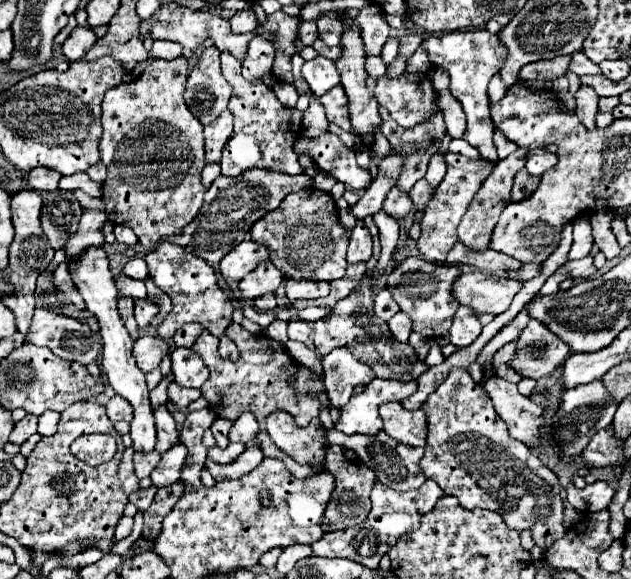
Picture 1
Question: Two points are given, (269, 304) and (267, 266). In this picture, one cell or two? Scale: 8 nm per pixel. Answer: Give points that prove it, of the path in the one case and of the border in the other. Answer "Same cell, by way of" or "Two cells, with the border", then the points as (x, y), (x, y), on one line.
Two cells, with the border (253, 300), (257, 299), (257, 297), (261, 297), (261, 295), (264, 295), (265, 293), (274, 292)

